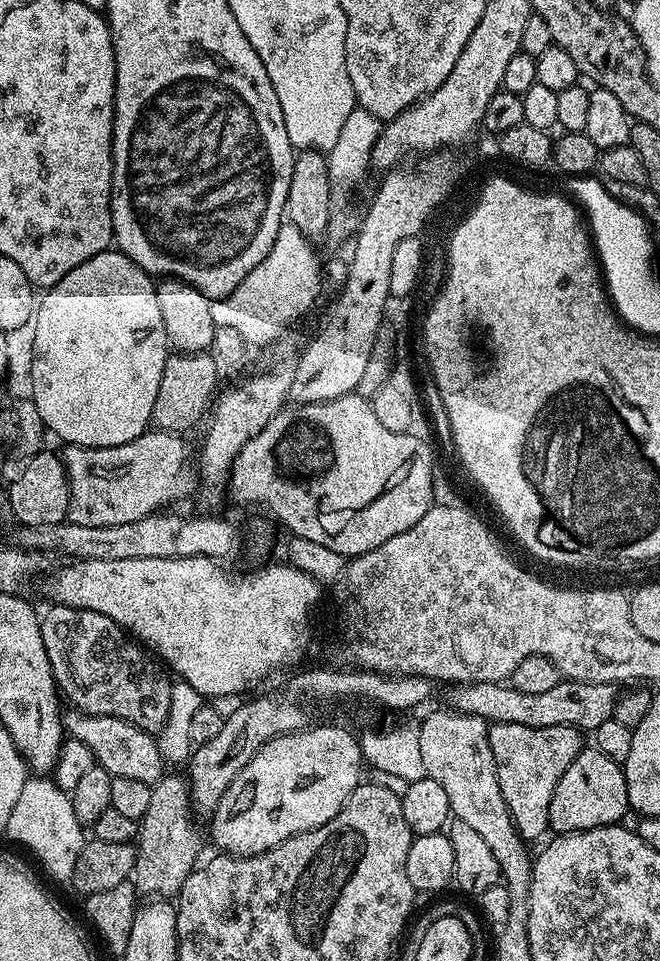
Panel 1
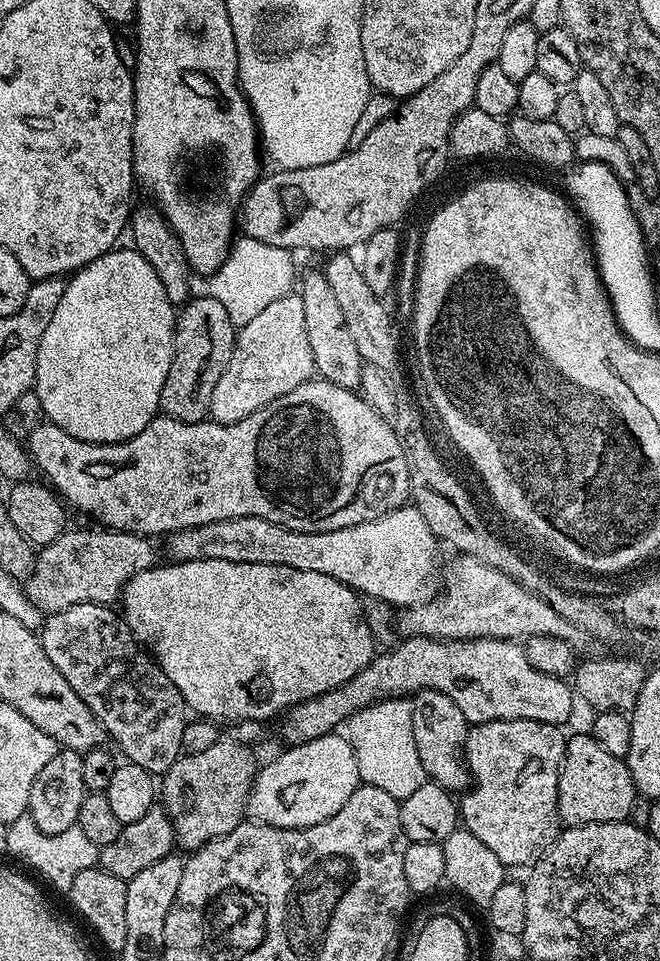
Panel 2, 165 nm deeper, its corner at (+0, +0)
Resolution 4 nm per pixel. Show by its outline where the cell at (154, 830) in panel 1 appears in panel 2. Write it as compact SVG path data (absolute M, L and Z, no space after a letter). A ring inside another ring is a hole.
M221 738L199 754L181 754L174 766L163 773L158 796L172 820L176 842L181 849L198 849L214 838L230 834L230 830L245 819L248 795L258 771L256 756L252 752L249 745L240 744L235 738Z

